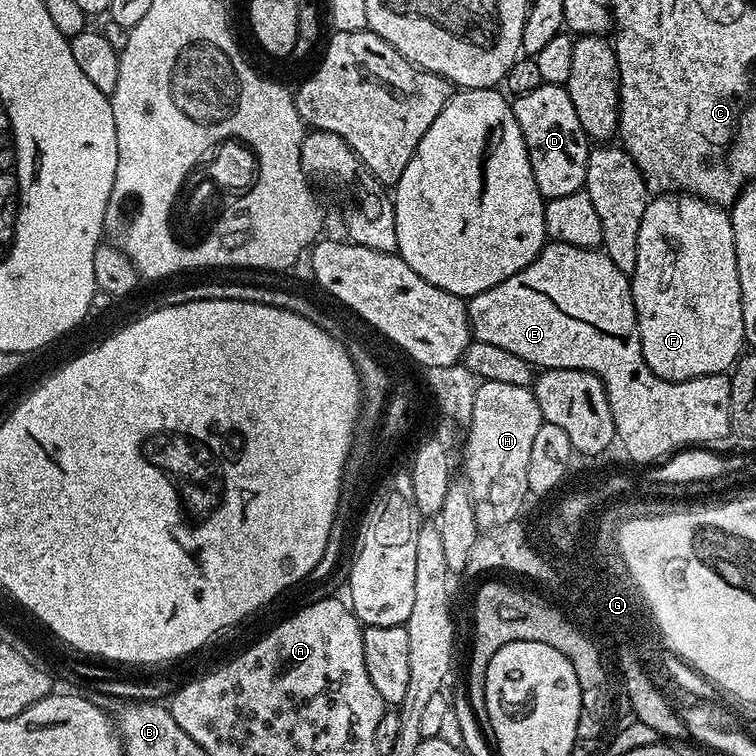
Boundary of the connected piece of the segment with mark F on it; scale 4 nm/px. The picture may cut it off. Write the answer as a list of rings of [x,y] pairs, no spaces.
[[[660,194],[657,197],[657,200],[656,197],[649,199],[646,214],[642,214],[642,226],[638,226],[638,258],[634,262],[634,270],[630,273],[636,325],[642,342],[642,354],[646,358],[646,366],[650,366],[653,374],[662,377],[663,380],[692,381],[699,376],[719,376],[727,373],[735,365],[746,348],[743,328],[742,288],[739,286],[738,258],[735,257],[731,215],[721,205],[712,204],[709,200],[703,200],[697,196]]]

